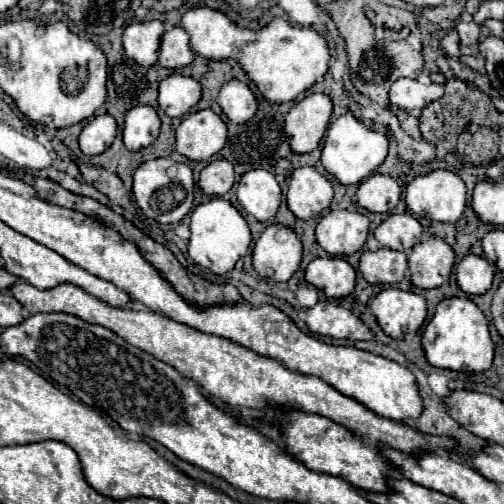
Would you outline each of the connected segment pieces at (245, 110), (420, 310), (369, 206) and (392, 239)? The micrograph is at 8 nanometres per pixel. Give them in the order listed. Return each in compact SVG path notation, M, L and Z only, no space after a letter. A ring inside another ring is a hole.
M233 79L231 83L225 83L221 87L219 105L221 105L223 113L227 115L227 119L233 123L247 123L257 113L257 99L255 99L253 91L237 79Z
M387 287L373 299L371 313L385 335L403 339L407 333L415 333L425 323L427 303L417 293Z
M371 175L361 181L357 191L357 203L371 213L391 213L401 197L401 189L395 179L387 175Z
M411 213L391 215L373 231L375 239L383 247L403 251L403 253L407 253L413 245L421 241L421 233L423 233L423 227Z

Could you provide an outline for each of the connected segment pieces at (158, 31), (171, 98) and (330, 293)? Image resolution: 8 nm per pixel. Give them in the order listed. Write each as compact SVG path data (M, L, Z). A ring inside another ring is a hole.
M161 21L133 23L125 27L125 33L123 33L125 55L143 67L155 65L159 57L159 43L161 43L163 31L165 27Z
M169 75L159 85L159 107L169 117L187 115L201 99L201 87L193 77Z
M341 257L315 259L305 269L307 283L321 289L329 299L343 299L355 289L355 271Z

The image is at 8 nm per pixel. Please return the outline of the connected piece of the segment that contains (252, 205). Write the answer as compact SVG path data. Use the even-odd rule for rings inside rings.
M265 169L247 171L237 185L239 205L261 223L271 223L281 205L281 187Z

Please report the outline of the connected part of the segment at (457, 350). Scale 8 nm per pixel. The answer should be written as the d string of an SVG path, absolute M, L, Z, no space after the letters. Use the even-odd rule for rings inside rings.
M461 297L443 299L437 305L433 319L427 323L423 331L421 345L423 345L429 365L439 367L439 369L483 373L493 363L493 343L489 337L487 319L473 301L461 299Z

